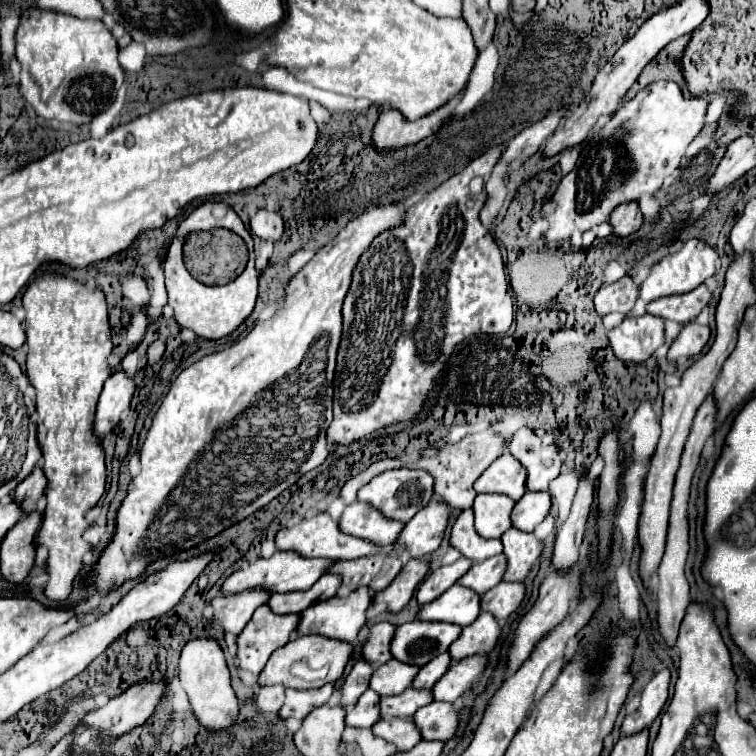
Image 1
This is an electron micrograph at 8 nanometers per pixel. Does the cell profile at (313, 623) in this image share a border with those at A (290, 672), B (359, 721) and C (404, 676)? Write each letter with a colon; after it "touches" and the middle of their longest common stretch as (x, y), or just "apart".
A: touches (325, 636)
B: apart
C: apart

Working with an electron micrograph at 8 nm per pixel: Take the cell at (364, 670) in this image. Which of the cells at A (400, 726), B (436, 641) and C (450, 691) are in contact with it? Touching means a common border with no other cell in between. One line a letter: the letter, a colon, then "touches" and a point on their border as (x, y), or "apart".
A: apart
B: apart
C: apart

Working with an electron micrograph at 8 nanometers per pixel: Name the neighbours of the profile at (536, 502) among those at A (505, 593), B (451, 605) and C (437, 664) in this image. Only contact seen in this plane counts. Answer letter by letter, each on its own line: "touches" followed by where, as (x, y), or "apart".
A: apart
B: apart
C: apart

